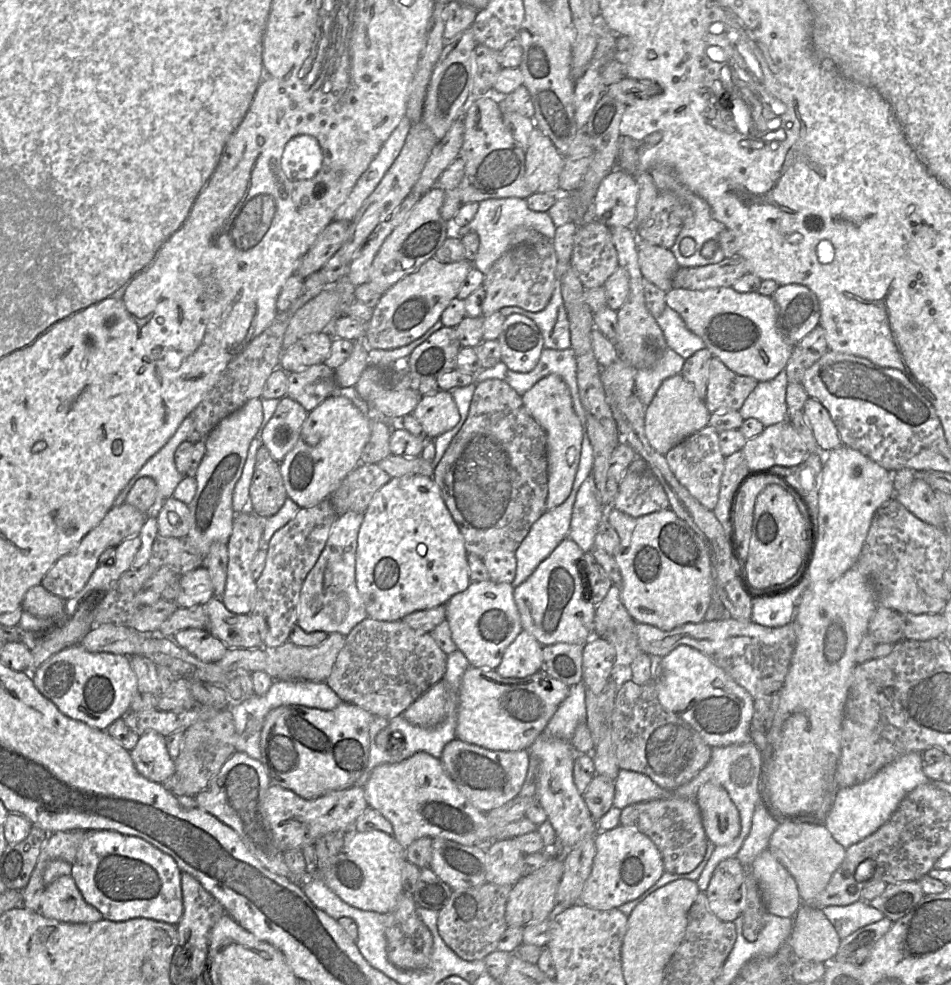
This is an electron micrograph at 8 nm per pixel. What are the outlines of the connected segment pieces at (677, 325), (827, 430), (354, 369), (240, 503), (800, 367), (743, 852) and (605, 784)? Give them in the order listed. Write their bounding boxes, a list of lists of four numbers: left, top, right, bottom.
[[656,305,706,359],[803,397,842,454],[336,335,369,389],[232,428,262,514],[785,325,827,383],[736,801,778,869],[582,774,615,821]]

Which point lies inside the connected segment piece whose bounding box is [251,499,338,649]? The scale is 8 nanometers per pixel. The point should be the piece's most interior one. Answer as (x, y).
(293, 550)

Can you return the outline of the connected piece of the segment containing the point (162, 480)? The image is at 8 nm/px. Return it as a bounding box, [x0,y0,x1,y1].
[113,415,194,519]

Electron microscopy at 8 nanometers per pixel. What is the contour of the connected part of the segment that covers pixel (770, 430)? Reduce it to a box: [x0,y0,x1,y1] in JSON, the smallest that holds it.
[742,419,809,476]

